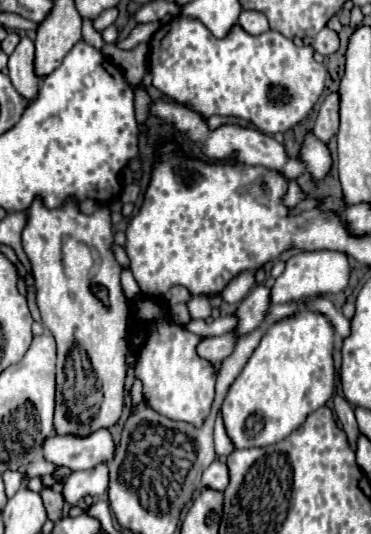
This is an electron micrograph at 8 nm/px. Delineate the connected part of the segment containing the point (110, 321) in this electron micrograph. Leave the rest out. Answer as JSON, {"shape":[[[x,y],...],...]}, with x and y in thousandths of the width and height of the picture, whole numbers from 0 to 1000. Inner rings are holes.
{"shape":[[[92,375],[75,393],[59,461],[86,491],[113,607],[140,622],[156,644],[146,805],[162,816],[237,816],[270,801],[296,801],[329,779],[345,569],[323,536],[323,494],[296,468],[302,453],[302,416],[286,390],[226,404],[210,397],[205,378],[178,378],[167,390],[129,393],[108,375]],[[248,532],[280,532],[291,539],[291,554],[307,566],[302,577],[270,569],[243,547]],[[199,644],[226,652],[237,670],[199,659],[199,670],[178,674]]]}

